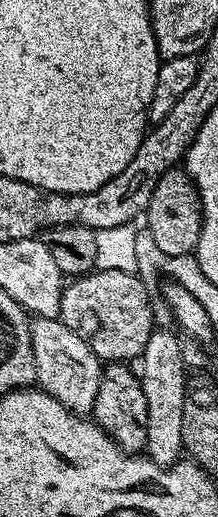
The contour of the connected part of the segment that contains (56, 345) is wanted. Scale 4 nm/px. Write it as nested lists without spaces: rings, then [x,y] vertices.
[[[35,318],[31,324],[30,344],[39,388],[56,397],[71,414],[89,416],[94,410],[96,394],[99,393],[103,368],[94,350],[58,318]]]

